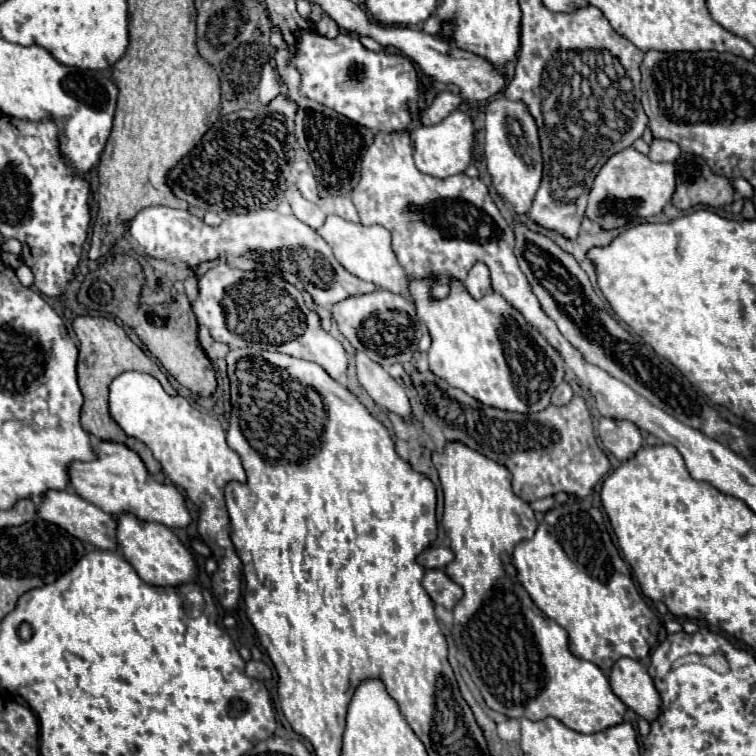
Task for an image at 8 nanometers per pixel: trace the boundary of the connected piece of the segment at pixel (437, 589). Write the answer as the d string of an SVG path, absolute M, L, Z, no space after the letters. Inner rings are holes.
M436 569L436 571L426 571L424 579L422 579L422 587L426 589L426 593L430 595L430 599L438 605L444 605L446 609L454 609L454 605L460 601L460 597L464 595L462 587L456 585L446 573L444 569Z

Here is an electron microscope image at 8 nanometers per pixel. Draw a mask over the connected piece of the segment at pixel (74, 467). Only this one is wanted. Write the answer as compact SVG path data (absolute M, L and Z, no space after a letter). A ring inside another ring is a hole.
M100 441L96 447L96 455L98 459L90 463L76 461L70 465L70 487L80 497L116 517L132 513L140 521L162 523L170 529L184 529L190 525L192 517L182 493L174 485L152 485L152 475L144 467L142 459L126 445Z

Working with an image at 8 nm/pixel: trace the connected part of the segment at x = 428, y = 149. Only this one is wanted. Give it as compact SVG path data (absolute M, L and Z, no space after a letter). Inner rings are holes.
M454 111L444 121L432 127L416 127L410 131L412 147L414 147L414 161L420 171L426 175L446 179L458 173L464 173L466 167L472 163L472 145L474 145L474 121L464 111Z

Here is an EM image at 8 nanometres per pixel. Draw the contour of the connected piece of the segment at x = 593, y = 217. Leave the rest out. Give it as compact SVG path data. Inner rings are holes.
M628 147L612 155L596 175L588 195L586 217L606 231L624 227L628 223L634 223L636 217L646 219L656 213L662 213L664 205L670 203L674 187L676 171L672 163L654 163L644 153L636 151L634 147Z

